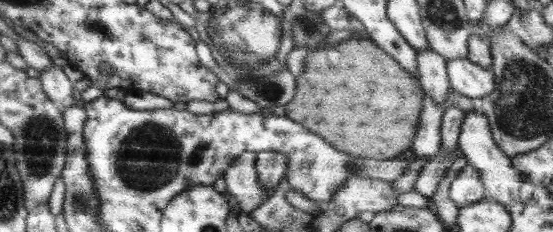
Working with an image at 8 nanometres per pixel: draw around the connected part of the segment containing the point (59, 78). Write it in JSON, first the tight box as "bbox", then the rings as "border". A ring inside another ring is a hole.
{"bbox":[39,64,79,110],"border":[[[54,64],[53,67],[41,71],[39,79],[49,99],[62,110],[79,101],[77,92],[73,88],[74,83],[67,78],[61,66]]]}

